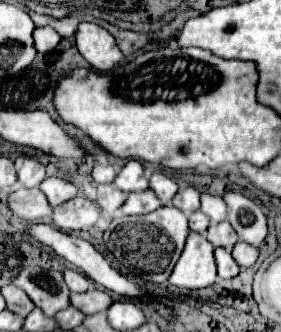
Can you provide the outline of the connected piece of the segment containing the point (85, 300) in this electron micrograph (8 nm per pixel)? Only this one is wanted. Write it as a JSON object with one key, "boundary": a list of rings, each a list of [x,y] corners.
{"boundary":[[[89,290],[85,294],[71,294],[71,304],[89,316],[97,312],[107,312],[109,304],[113,304],[113,298],[105,290]]]}

